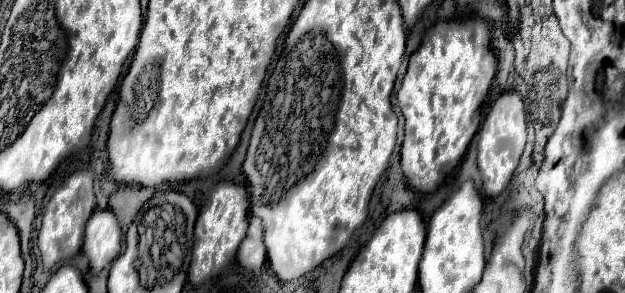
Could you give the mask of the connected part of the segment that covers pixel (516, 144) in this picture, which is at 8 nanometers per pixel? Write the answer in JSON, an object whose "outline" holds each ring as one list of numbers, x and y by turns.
{"outline":[[503,93,491,107,487,119,483,121,479,129,479,171,483,175,483,191,487,197,497,197,511,181,519,157,523,153,525,141,527,141,527,129,525,129,525,107,517,93]]}

